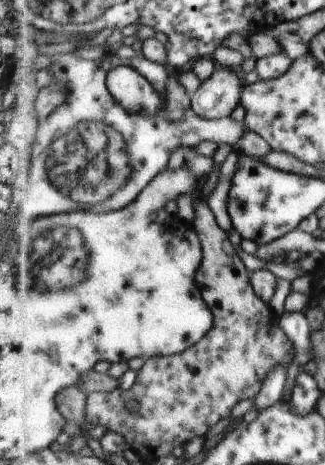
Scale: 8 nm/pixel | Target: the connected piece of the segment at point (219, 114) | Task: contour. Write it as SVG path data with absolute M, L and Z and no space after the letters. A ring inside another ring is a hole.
M218 66L214 74L192 95L194 115L218 120L231 115L242 103L241 79L231 69Z

